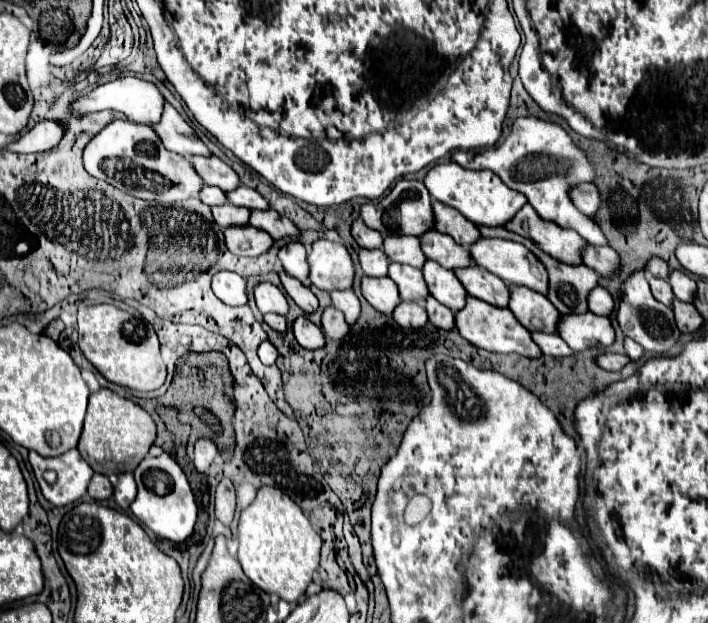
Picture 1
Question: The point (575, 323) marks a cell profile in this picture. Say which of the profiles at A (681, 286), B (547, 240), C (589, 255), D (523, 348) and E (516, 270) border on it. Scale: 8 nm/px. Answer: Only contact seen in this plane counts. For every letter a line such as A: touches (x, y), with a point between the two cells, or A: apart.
A: apart
B: apart
C: apart
D: apart
E: apart

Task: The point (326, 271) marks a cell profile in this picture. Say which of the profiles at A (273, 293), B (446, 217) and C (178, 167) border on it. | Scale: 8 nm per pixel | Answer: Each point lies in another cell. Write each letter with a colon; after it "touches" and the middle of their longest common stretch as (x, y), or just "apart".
A: apart
B: apart
C: apart

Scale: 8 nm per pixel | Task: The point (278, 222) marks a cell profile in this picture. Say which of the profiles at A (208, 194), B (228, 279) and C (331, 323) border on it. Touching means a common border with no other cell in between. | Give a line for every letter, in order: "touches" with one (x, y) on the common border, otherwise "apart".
A: apart
B: apart
C: apart

